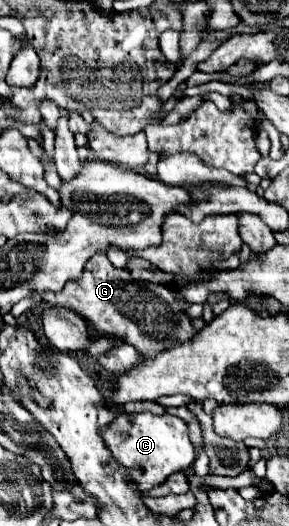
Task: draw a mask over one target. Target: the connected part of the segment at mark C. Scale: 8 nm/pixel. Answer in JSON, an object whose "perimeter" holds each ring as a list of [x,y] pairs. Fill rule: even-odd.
{"perimeter":[[[134,413],[118,415],[114,425],[102,433],[106,445],[114,453],[114,459],[130,467],[134,481],[142,491],[150,491],[154,485],[164,483],[172,473],[188,471],[196,459],[194,445],[188,437],[188,425],[174,415],[152,415],[152,413]]]}

